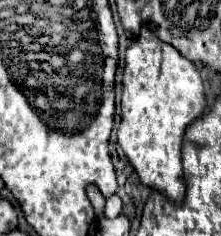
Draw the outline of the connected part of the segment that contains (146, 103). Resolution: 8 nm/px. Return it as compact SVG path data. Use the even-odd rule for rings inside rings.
M143 27L139 37L135 37L127 49L127 65L123 75L123 95L121 95L121 125L119 125L119 145L137 171L143 185L159 191L165 199L181 203L185 199L185 181L181 167L181 143L187 127L195 123L205 111L205 91L203 81L195 65L185 59L173 45L163 43L149 27Z

